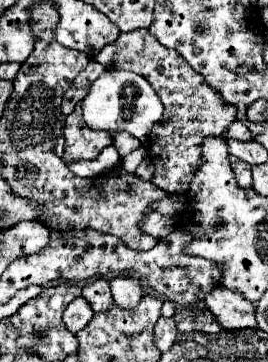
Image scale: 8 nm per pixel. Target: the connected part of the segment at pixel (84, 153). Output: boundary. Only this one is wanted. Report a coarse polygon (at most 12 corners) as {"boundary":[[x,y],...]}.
{"boundary":[[81,103],[67,115],[65,159],[95,159],[113,143],[109,131],[81,121]]}

